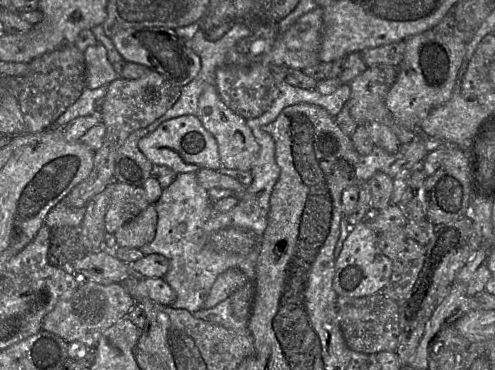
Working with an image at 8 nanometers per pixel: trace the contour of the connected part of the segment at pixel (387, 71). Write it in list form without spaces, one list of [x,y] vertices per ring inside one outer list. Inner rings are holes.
[[[380,64],[367,67],[363,73],[355,77],[349,83],[351,94],[346,105],[352,118],[358,125],[364,125],[365,123],[372,121],[382,123],[388,126],[395,133],[401,145],[407,145],[422,133],[420,132],[420,129],[410,130],[400,125],[386,106],[386,95],[396,81],[397,74],[398,67],[391,65]]]

